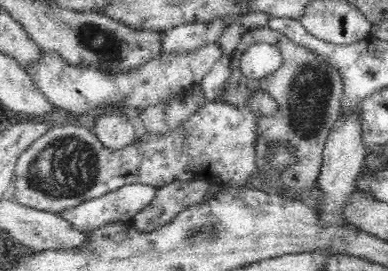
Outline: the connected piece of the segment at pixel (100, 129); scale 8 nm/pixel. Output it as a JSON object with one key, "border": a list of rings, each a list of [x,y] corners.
{"border":[[[114,108],[114,112],[106,112],[96,120],[92,130],[104,146],[118,150],[128,146],[138,137],[139,133],[134,130],[132,122],[134,121],[130,122],[122,112],[118,111],[118,108]]]}

